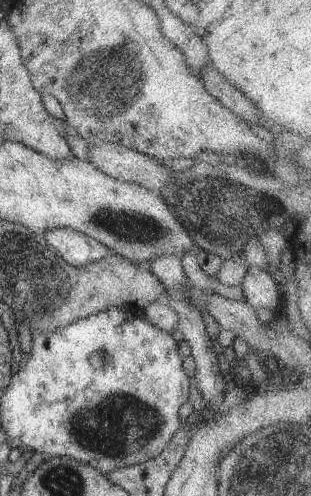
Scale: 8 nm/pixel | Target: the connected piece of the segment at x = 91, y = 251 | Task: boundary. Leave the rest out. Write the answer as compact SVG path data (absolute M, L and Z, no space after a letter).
M49 228L41 236L63 262L75 268L87 266L113 254L100 242L74 228Z

